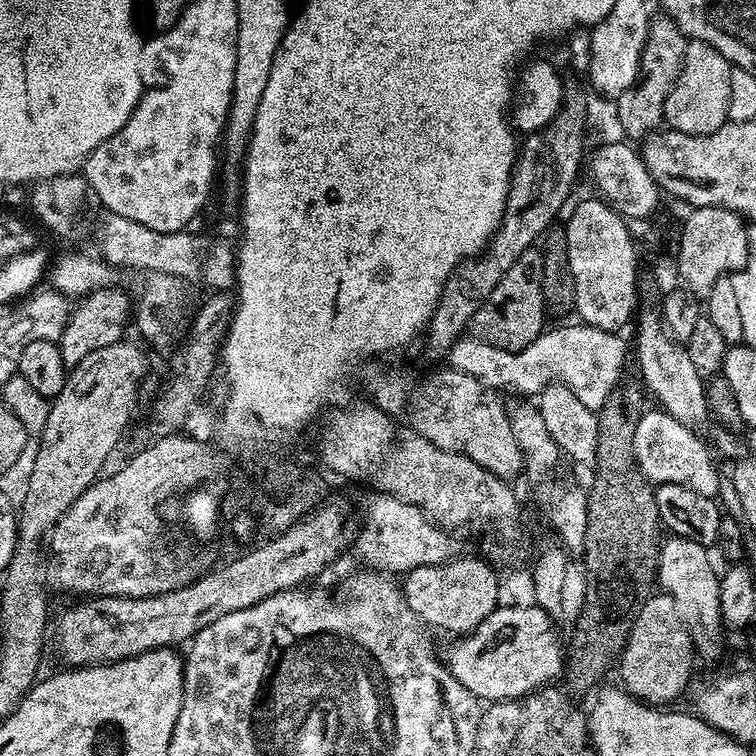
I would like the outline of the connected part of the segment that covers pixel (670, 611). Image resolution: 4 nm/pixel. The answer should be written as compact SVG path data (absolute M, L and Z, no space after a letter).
M663 594L651 595L642 608L638 610L637 618L633 622L632 629L629 630L629 638L618 659L621 680L619 683L624 691L652 706L671 705L668 703L675 696L689 691L688 683L692 680L692 660L694 661L692 640L688 636L688 628L682 626L682 618L678 618L678 610L674 610L674 598Z

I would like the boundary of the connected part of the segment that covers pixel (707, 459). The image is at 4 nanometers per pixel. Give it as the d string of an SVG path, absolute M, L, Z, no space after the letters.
M651 410L645 411L634 432L632 459L641 474L653 486L657 484L677 484L690 486L698 494L715 497L720 491L722 477L712 461L713 453L698 440L693 429L687 424L671 420L667 415L655 416Z

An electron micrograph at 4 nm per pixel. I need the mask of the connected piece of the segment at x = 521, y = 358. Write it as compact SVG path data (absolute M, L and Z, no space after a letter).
M575 323L545 329L529 346L516 352L463 336L451 347L446 360L456 372L470 374L487 388L516 390L522 396L534 396L550 383L562 383L574 391L584 406L598 412L625 375L624 363L630 360L630 348L624 345L623 335Z

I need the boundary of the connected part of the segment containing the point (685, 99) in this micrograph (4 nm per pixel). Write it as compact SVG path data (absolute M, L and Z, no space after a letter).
M689 40L678 82L674 82L674 90L670 90L666 98L663 123L673 132L691 136L709 136L723 124L729 123L732 69L733 65L729 64L726 58L722 58L718 50L701 40Z

